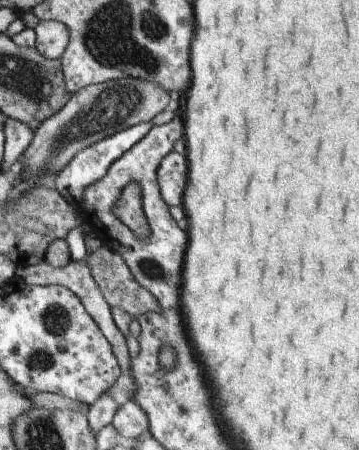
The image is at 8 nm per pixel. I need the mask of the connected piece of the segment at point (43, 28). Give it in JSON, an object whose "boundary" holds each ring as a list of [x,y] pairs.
{"boundary":[[[40,20],[33,29],[36,35],[36,49],[46,59],[59,59],[69,42],[68,27],[62,21]]]}

